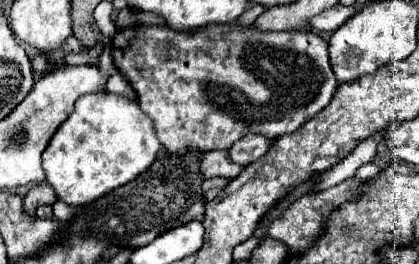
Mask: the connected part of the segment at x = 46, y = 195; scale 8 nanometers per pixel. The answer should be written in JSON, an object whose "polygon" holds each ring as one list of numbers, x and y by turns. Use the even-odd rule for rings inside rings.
{"polygon":[[46,181,43,182,43,185,33,185,29,189,29,193,25,195,25,199,23,199,25,211,31,213,31,215,35,213,35,207,39,207,39,205,53,205,55,201,57,201,55,191,51,189,51,185]]}

